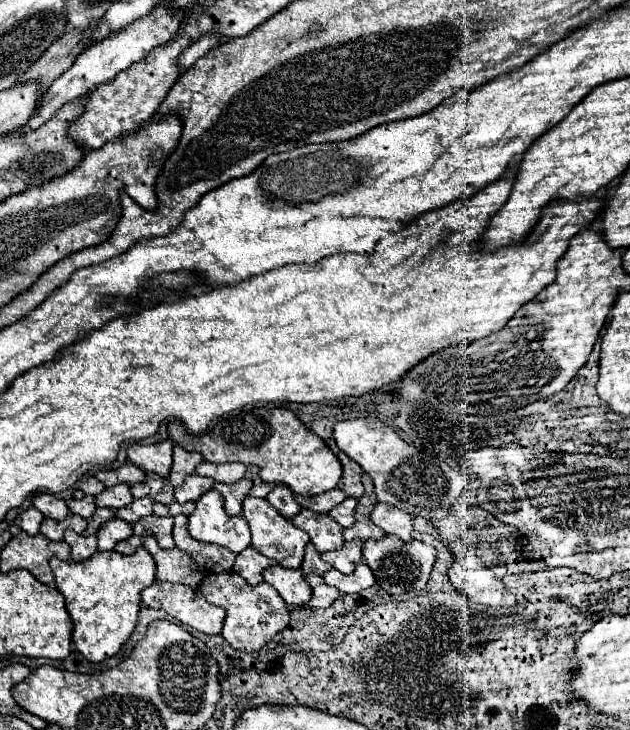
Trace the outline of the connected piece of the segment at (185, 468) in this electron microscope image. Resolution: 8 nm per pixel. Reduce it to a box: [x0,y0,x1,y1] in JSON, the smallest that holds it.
[169,445,203,487]

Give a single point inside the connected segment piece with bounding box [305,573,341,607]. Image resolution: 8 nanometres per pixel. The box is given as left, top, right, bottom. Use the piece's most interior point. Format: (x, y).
(323, 595)

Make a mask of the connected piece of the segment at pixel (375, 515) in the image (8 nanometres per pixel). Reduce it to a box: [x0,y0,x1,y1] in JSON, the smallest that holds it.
[371,503,413,541]

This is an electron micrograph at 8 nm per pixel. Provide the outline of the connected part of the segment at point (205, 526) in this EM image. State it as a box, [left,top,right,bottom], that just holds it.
[189,489,251,553]

